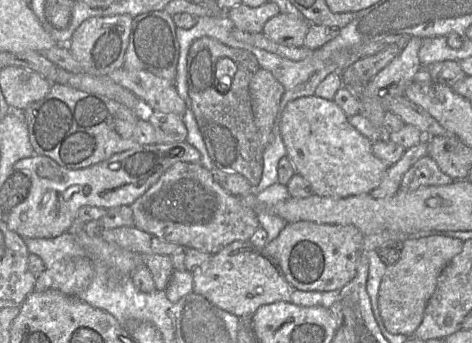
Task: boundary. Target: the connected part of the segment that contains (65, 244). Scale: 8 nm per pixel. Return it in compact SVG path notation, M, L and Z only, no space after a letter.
M69 231L54 238L27 238L24 241L29 252L39 256L46 268L51 268L54 263L64 258L86 256L74 235Z

